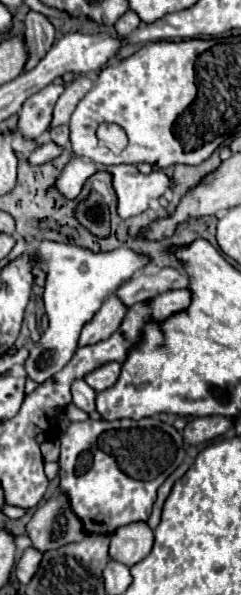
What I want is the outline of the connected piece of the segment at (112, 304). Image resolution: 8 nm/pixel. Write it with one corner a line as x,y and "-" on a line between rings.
110,294
102,304
102,308
96,312
96,316
82,328
80,346
96,344
110,338
118,330
120,322
124,320
126,310
128,308
122,304
122,300
116,294

